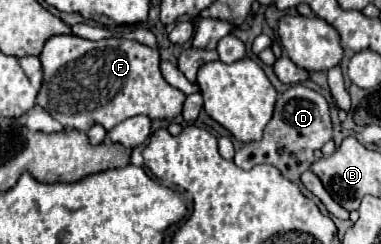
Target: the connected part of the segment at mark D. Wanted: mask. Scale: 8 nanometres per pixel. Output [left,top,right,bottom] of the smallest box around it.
[235,84,333,182]

